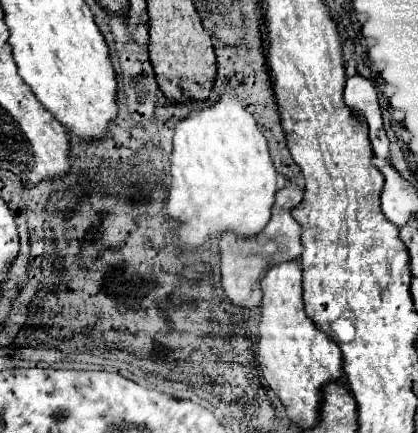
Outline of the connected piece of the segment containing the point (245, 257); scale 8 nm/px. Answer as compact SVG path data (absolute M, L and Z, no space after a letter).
M289 183L277 193L277 201L273 205L273 217L271 217L269 225L261 231L261 235L257 235L257 237L237 237L233 233L225 233L219 239L221 275L223 275L221 283L223 283L225 295L231 299L233 305L247 307L247 309L259 307L261 299L263 299L259 283L261 283L265 271L271 265L277 265L281 261L293 261L293 259L301 257L301 251L303 251L303 247L301 247L301 227L291 215L291 209L297 207L301 201L303 201L303 189Z

